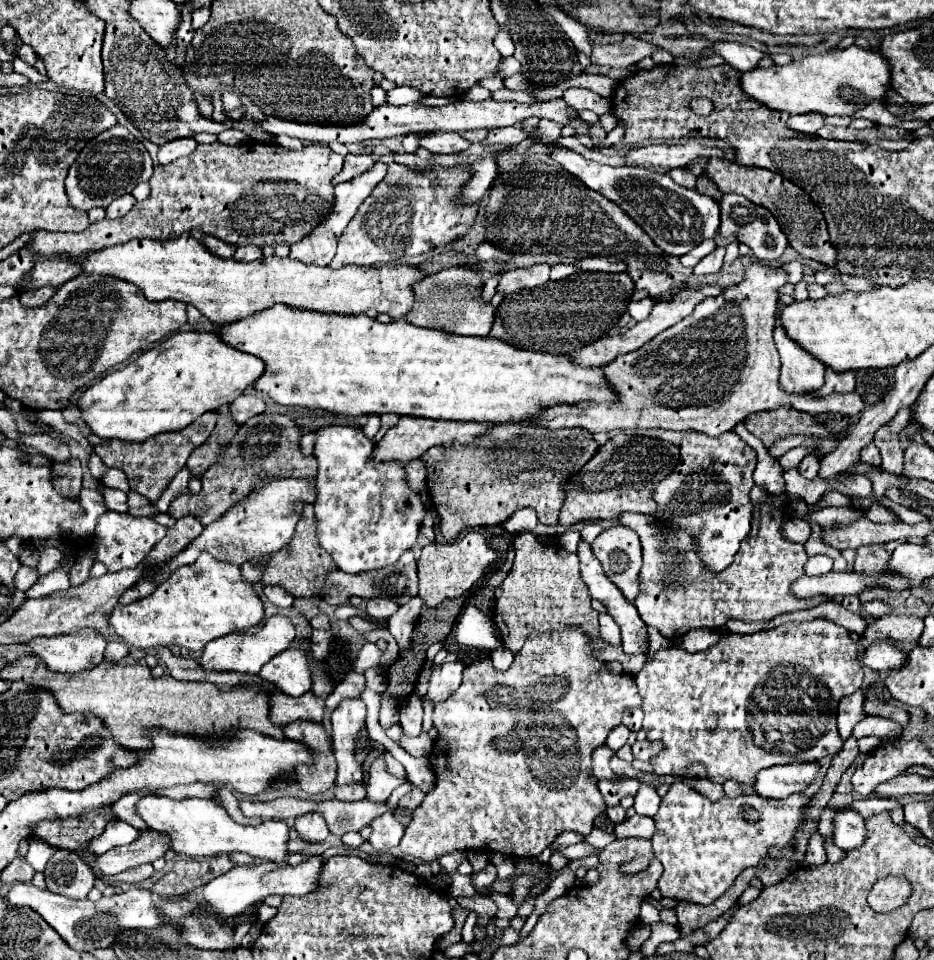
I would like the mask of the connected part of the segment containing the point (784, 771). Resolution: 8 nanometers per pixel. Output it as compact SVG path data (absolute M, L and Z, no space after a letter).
M818 762L764 768L756 776L754 792L762 798L788 798L790 794L804 792L812 784L818 770Z

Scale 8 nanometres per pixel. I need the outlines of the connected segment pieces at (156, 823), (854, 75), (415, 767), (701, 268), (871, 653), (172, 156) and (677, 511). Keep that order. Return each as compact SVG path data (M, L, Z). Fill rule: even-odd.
M144 796L138 802L138 814L144 822L158 832L170 836L170 850L184 856L216 856L230 852L246 852L256 858L266 858L286 866L286 842L288 842L288 826L282 820L264 820L258 826L242 826L236 824L226 810L214 800L202 798L184 798L170 800L164 796Z
M858 46L828 50L818 56L804 56L786 66L754 68L742 74L742 88L750 98L788 114L820 112L822 116L852 116L872 102L884 102L890 86L888 60L880 52L862 50Z
M390 738L384 740L386 750L390 750L390 754L404 764L406 772L408 772L408 782L414 784L416 788L420 788L424 794L432 792L432 784L434 784L434 772L432 772L432 764L428 764L428 758L414 758L408 752L404 752L400 746L396 746L396 742L392 742Z
M720 246L720 248L714 248L704 260L700 260L700 262L694 266L694 274L696 274L696 276L716 274L716 272L720 272L722 262L724 262L724 248Z
M872 642L862 654L862 664L876 672L890 672L906 664L906 652L888 642Z
M178 138L178 140L172 140L168 144L164 144L158 152L158 162L160 164L168 164L180 156L188 156L196 150L196 140L194 138Z
M684 432L678 466L652 490L652 498L658 504L658 510L650 514L654 516L654 522L660 522L660 526L680 526L690 536L694 536L700 562L712 576L728 568L728 564L732 564L734 554L740 548L740 542L750 532L750 522L752 522L750 490L754 486L752 480L754 468L756 468L756 450L750 448L746 442L742 442L742 438L736 432L726 432L716 438L710 438L702 432Z

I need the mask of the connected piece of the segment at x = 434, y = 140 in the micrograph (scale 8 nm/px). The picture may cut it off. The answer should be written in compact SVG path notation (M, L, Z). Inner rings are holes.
M428 132L420 134L420 146L434 152L434 154L456 154L458 142L464 142L464 138L456 132Z

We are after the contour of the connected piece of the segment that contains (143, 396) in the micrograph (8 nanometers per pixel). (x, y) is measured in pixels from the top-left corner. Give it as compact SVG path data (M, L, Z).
M176 332L138 360L92 384L78 406L96 436L144 442L162 432L182 430L204 412L232 404L264 374L264 368L260 358L226 346L218 332Z

